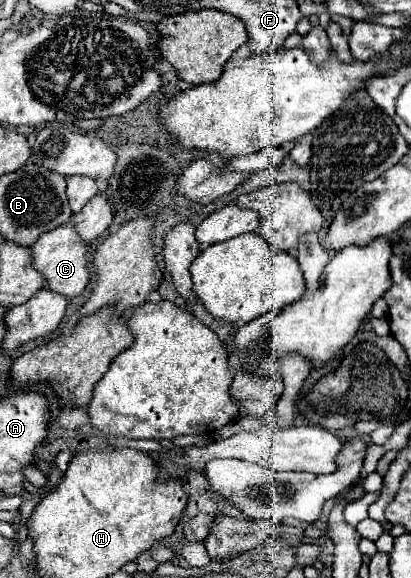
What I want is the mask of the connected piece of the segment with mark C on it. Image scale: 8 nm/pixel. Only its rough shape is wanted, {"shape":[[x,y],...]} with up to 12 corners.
{"shape":[[70,223],[30,245],[44,289],[86,289],[90,247]]}

